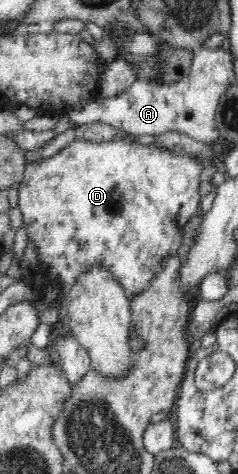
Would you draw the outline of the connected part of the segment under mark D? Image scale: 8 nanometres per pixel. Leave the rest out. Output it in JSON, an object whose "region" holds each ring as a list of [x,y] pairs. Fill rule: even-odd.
{"region":[[[118,137],[100,143],[74,139],[53,157],[31,161],[19,184],[18,206],[23,215],[22,227],[37,251],[34,284],[41,290],[49,277],[57,279],[65,295],[79,275],[98,263],[120,283],[128,300],[135,293],[145,291],[163,269],[161,261],[183,247],[183,227],[191,217],[200,214],[202,175],[203,167],[195,156],[182,155],[155,144],[129,143]]]}

